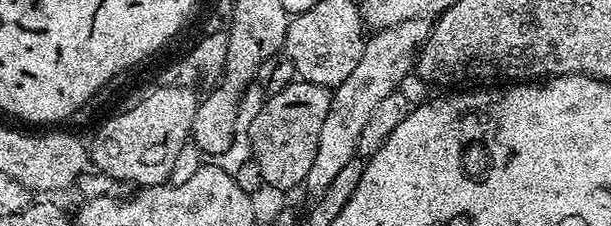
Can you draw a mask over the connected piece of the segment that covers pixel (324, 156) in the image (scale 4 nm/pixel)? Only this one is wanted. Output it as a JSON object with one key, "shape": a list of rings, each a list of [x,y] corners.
{"shape":[[[409,18],[398,25],[373,32],[367,38],[359,64],[352,69],[351,76],[331,92],[327,116],[320,129],[316,158],[302,186],[302,193],[305,193],[309,204],[320,201],[336,174],[357,156],[360,134],[369,120],[369,113],[376,109],[382,98],[397,90],[404,77],[413,72],[417,55],[430,35],[431,26],[429,18]]]}

